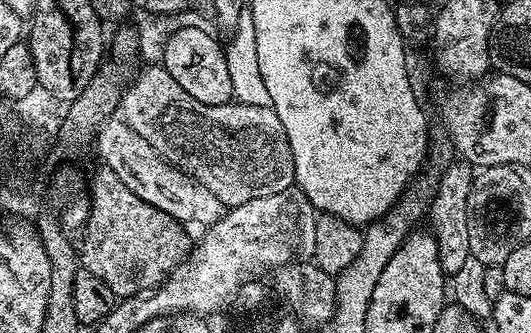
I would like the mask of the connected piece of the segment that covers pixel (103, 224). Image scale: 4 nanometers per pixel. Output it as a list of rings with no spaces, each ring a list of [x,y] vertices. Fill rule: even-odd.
[[[98,166],[93,177],[90,176],[89,214],[83,226],[83,241],[79,243],[80,266],[99,277],[116,298],[135,297],[157,288],[166,281],[191,252],[191,240],[186,226],[171,215],[159,211],[145,200],[140,199],[118,176],[105,166]]]

